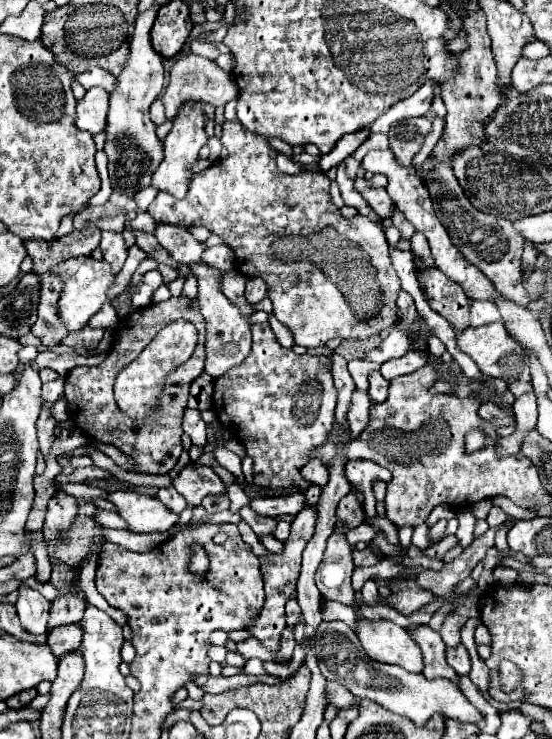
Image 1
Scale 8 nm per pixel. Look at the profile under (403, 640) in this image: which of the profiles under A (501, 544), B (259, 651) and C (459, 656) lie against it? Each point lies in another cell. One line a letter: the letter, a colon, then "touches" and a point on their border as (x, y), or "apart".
A: apart
B: apart
C: apart

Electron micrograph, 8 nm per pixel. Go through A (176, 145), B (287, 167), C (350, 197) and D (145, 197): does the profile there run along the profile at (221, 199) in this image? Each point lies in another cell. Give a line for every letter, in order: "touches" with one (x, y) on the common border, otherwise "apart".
A: touches (173, 194)
B: touches (282, 171)
C: touches (371, 220)
D: touches (151, 201)

